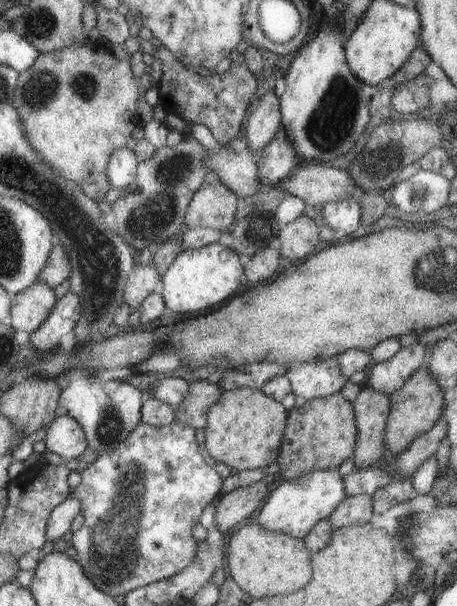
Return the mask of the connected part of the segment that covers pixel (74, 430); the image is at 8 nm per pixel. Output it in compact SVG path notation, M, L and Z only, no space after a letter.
M56 417L46 431L44 438L48 452L59 455L68 462L83 455L88 441L82 427L72 417Z

